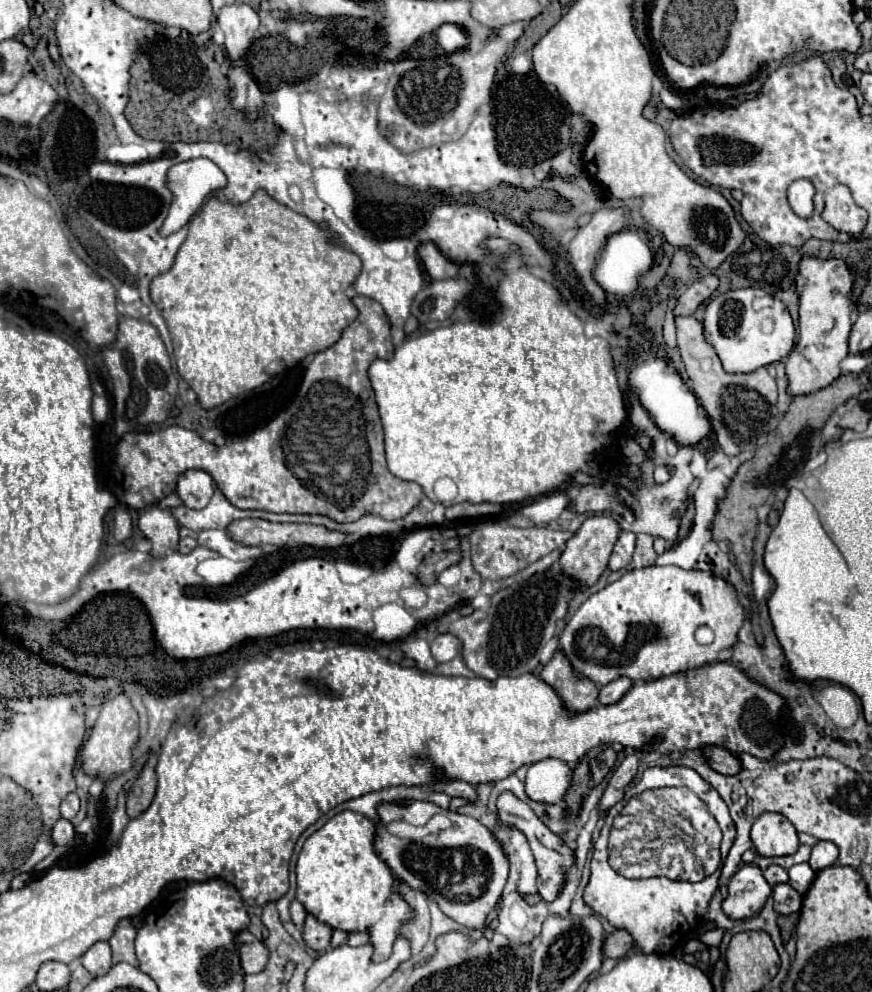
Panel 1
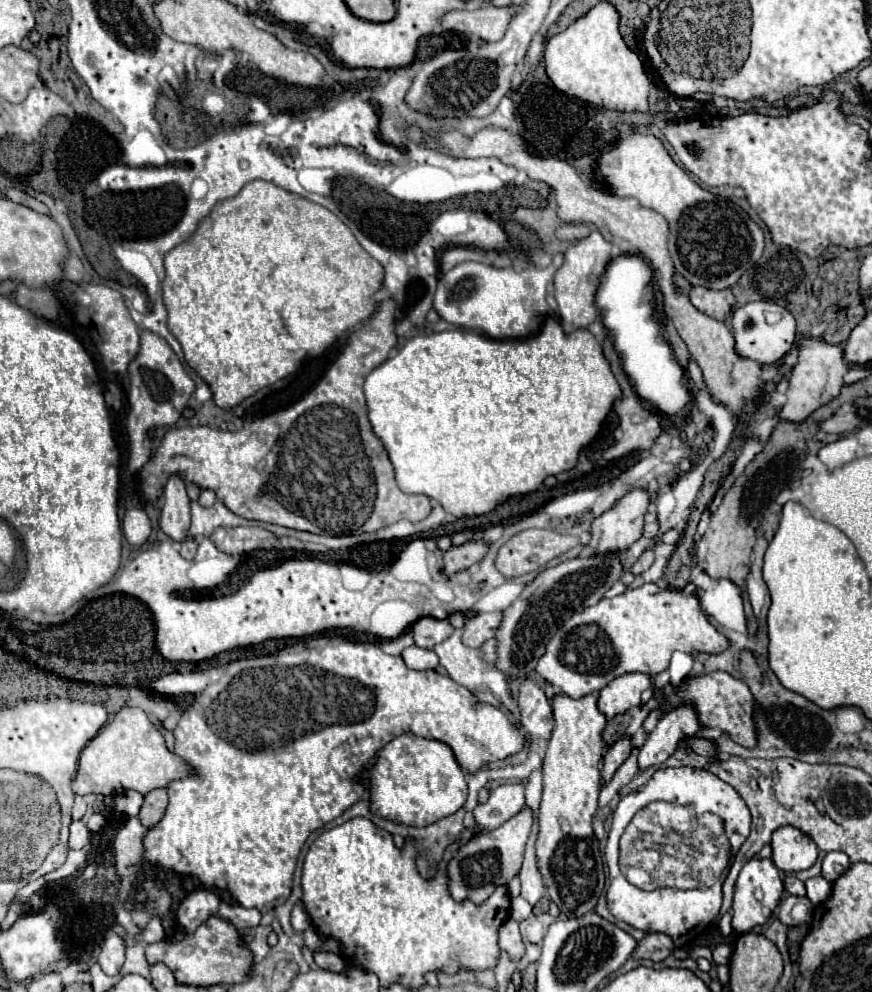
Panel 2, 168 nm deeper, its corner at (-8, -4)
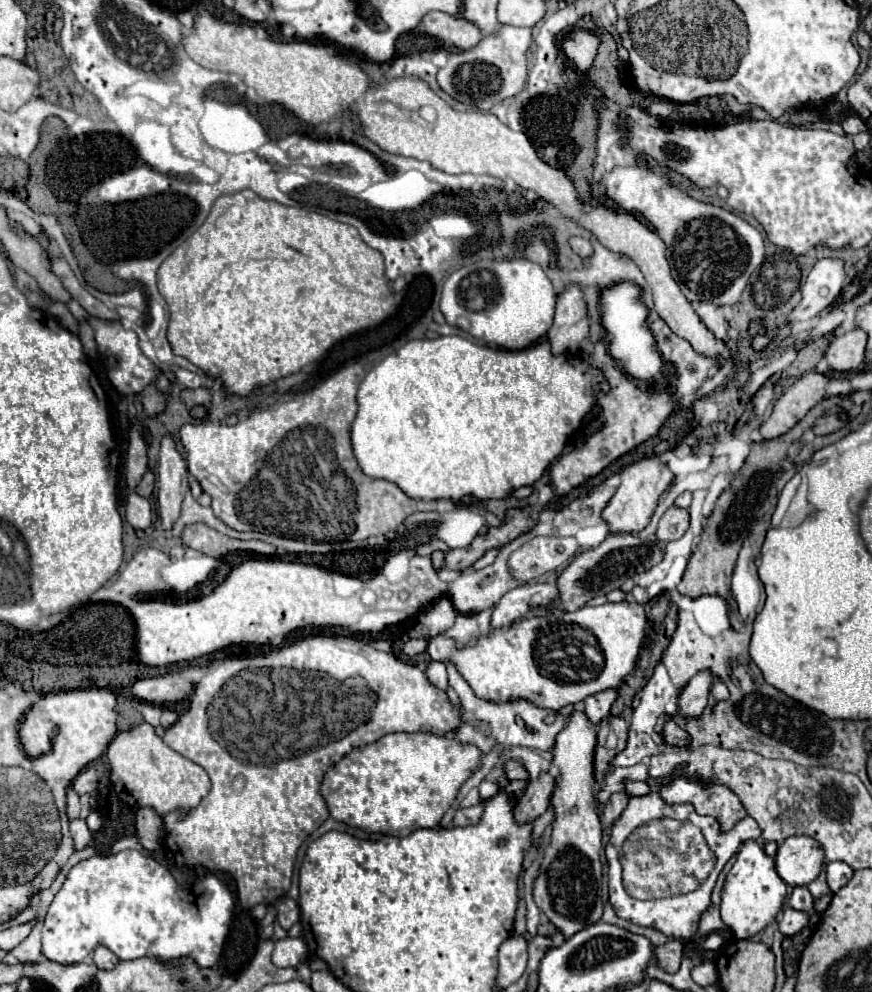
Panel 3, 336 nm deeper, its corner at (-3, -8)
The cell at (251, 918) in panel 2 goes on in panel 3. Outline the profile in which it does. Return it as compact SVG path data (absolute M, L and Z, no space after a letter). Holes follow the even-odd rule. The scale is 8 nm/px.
M123 850L123 852L111 854L111 856L95 856L95 858L87 858L87 860L79 862L77 866L73 866L71 872L67 874L61 890L55 894L55 898L47 910L47 916L45 916L45 924L43 924L43 956L57 964L71 966L71 964L83 962L85 956L89 956L101 944L101 946L107 946L119 960L135 960L135 958L147 956L147 958L155 958L159 962L169 962L169 960L177 960L177 958L191 958L199 968L215 968L217 960L221 956L225 938L229 934L233 912L235 912L235 894L233 894L231 886L217 874L207 874L203 878L193 879L181 886L173 878L173 874L163 864L153 860L145 850Z

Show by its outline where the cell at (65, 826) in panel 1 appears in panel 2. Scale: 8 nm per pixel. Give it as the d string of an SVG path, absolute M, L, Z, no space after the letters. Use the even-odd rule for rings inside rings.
M72 822L70 824L70 848L84 848L90 840L90 830L86 828L84 822Z

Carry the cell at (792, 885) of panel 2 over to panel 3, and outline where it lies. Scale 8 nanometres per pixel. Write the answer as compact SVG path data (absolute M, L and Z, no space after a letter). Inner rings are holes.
M805 886L793 888L793 892L791 892L791 896L789 896L789 906L791 906L793 910L803 910L803 912L811 914L811 912L815 910L813 904L815 904L815 898L811 896L811 892L809 892Z

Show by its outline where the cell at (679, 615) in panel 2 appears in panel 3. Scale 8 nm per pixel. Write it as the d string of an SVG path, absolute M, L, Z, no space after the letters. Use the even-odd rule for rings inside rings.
M607 602L601 606L583 606L575 612L557 612L545 616L531 616L509 626L491 628L487 636L479 636L473 644L457 646L453 638L439 634L429 640L427 652L437 662L453 662L457 672L473 688L477 698L487 702L513 702L529 700L539 708L561 710L567 704L579 704L587 696L603 692L607 688L617 688L619 682L633 672L639 648L647 632L647 616L637 602Z

